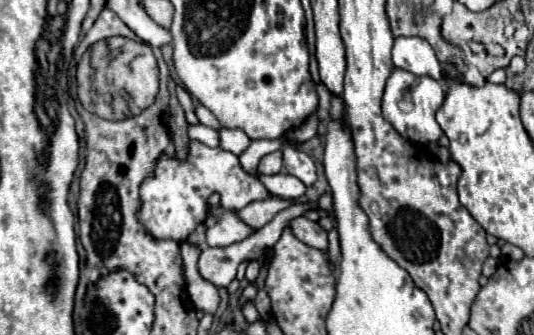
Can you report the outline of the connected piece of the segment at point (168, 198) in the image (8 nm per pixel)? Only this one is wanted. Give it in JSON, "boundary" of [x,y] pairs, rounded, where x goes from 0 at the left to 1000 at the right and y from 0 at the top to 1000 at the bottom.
{"boundary":[[[354,418],[354,466],[346,478],[301,460],[290,490],[290,519],[264,543],[264,615],[257,627],[257,657],[272,675],[279,704],[343,728],[350,704],[388,657],[388,591],[395,579],[410,579],[414,621],[448,627],[470,609],[474,597],[493,597],[496,555],[451,501],[448,472],[440,460],[418,442],[391,442],[380,424]]]}

